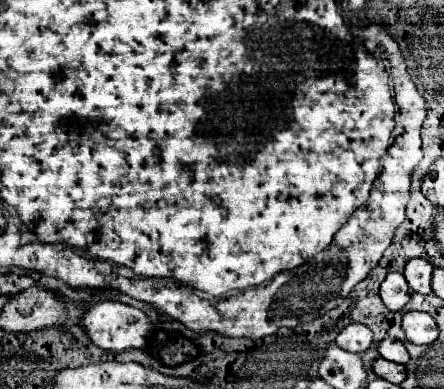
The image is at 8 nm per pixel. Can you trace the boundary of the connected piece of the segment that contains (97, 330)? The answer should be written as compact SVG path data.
M99 301L91 305L81 317L81 327L87 331L87 337L91 339L91 343L111 353L121 353L125 349L143 349L153 329L145 313L119 301Z

